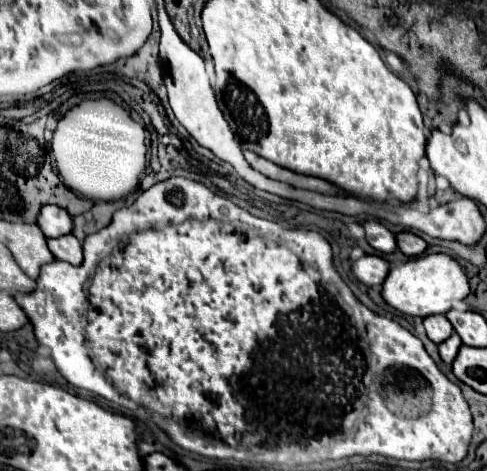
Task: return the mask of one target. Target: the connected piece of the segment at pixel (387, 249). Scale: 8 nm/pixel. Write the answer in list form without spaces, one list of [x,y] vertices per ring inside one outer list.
[[[368,220],[362,226],[366,230],[366,240],[374,250],[384,252],[384,254],[390,254],[396,250],[396,238],[384,224],[380,224],[376,220]]]

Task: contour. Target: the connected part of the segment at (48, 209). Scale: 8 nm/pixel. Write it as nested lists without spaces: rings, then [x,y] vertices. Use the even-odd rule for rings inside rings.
[[[44,206],[44,210],[40,210],[38,226],[46,238],[58,238],[72,232],[72,218],[60,206]]]

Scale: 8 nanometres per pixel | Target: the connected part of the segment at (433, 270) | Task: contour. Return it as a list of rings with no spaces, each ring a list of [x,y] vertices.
[[[426,254],[406,264],[394,266],[384,280],[384,300],[410,316],[426,318],[430,314],[446,314],[454,300],[464,300],[470,294],[470,282],[464,268],[448,254]]]

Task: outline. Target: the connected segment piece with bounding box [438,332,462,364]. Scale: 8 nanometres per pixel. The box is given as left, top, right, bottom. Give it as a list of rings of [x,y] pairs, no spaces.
[[[452,332],[452,336],[450,336],[448,340],[444,340],[444,342],[438,346],[442,360],[444,360],[446,364],[450,364],[450,362],[456,358],[456,354],[458,354],[460,346],[462,346],[462,342],[460,342],[460,336],[458,336],[456,332]]]

